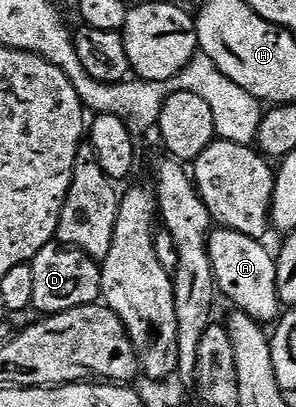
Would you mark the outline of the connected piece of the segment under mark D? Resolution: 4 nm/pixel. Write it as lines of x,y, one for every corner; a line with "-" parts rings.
52,242
35,254
30,265
33,275
32,308
38,314
55,316
57,312
85,304
97,304
102,300
102,270
99,261
93,260
78,248
67,248
64,244

